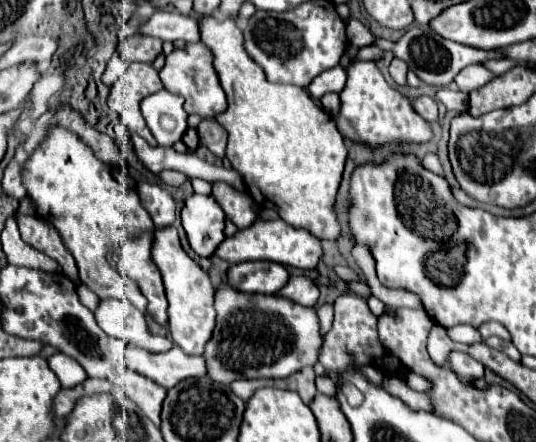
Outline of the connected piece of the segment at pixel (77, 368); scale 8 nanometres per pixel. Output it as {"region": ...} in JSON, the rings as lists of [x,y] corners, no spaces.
{"region":[[[56,353],[56,355],[48,357],[48,363],[50,363],[50,369],[58,375],[64,389],[66,387],[76,387],[76,385],[80,385],[88,379],[82,365],[78,361],[74,361],[72,357],[64,355],[64,353]]]}

